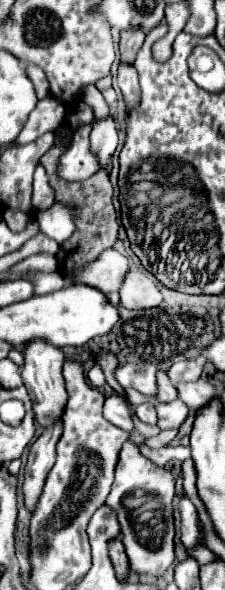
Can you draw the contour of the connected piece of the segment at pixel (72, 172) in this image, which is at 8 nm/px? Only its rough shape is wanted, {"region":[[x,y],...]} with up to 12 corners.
{"region":[[90,125],[74,133],[60,157],[62,179],[84,181],[100,169]]}

